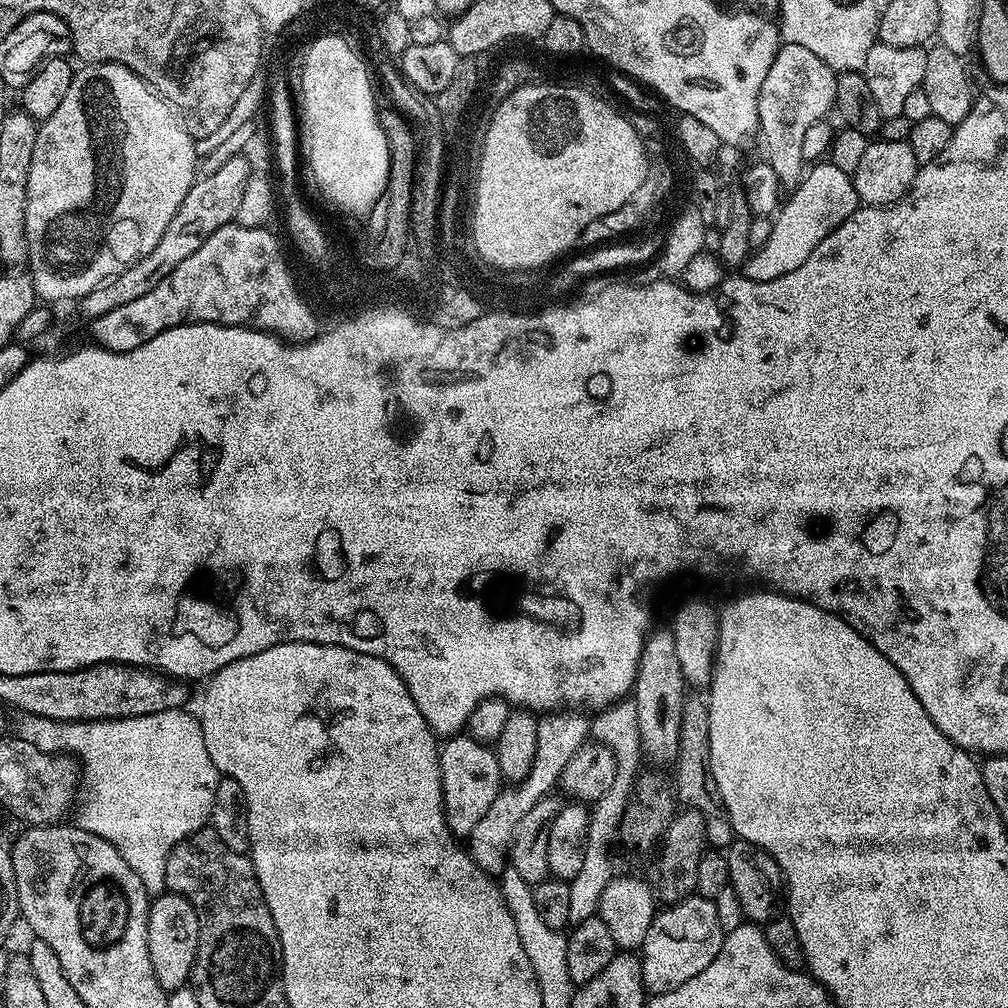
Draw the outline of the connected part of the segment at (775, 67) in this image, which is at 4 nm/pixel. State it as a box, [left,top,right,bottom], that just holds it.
[759,43,837,188]

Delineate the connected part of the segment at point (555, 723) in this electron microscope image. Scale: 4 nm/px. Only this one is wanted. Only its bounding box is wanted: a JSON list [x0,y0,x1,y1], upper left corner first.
[466,710,590,878]

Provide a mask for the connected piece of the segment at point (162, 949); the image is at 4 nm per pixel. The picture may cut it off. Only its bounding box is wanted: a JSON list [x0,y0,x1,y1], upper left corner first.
[148,891,198,994]

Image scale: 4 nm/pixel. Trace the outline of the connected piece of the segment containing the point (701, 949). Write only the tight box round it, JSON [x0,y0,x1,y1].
[638,895,725,993]

